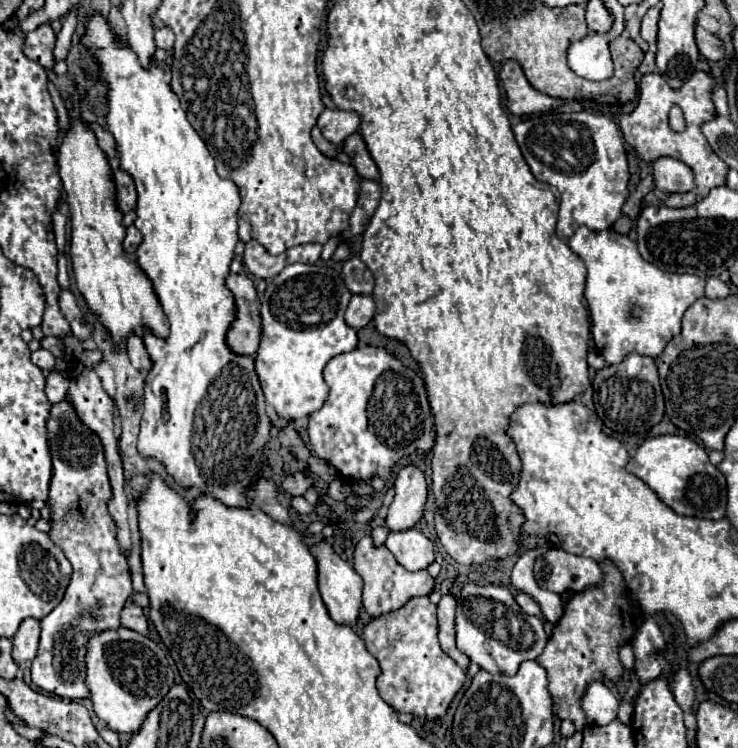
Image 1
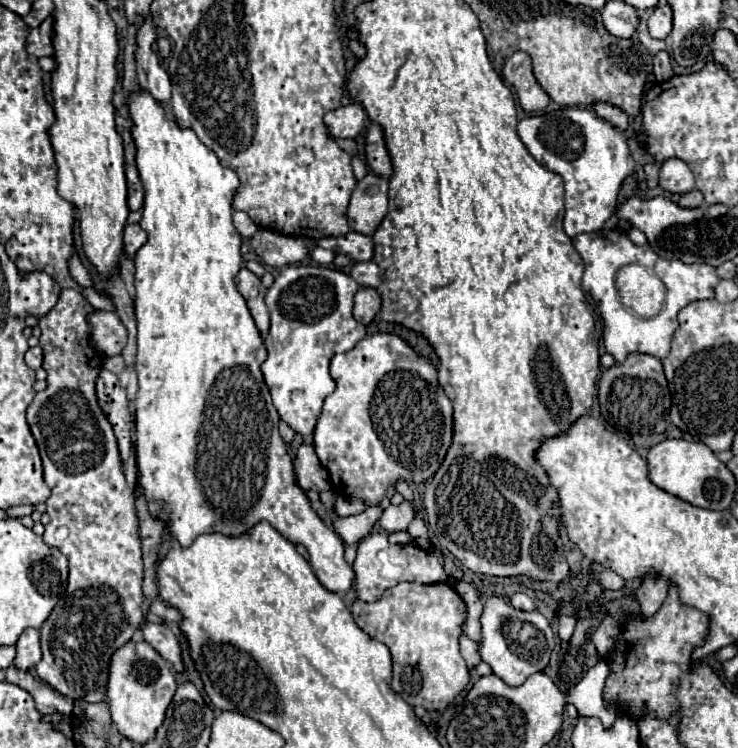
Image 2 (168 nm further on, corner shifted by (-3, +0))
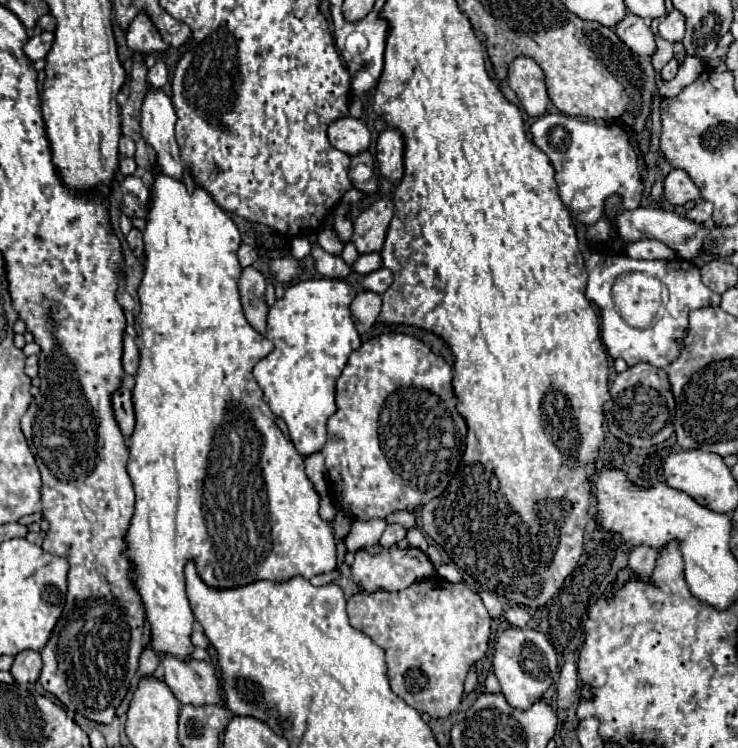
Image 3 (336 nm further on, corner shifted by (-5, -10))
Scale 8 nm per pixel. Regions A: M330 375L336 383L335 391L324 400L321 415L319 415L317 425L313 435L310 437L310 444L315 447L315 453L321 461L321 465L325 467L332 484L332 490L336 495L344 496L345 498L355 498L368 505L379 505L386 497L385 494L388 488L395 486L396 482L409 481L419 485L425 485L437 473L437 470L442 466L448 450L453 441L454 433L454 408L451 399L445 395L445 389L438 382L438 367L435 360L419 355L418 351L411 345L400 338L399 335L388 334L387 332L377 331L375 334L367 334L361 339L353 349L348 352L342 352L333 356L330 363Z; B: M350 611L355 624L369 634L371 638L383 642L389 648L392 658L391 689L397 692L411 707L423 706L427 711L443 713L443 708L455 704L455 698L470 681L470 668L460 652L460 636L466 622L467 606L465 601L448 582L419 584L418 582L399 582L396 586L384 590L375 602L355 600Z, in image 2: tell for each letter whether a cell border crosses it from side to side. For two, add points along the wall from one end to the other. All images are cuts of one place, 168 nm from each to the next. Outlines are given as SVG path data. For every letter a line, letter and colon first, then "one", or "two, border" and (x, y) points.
A: one
B: one

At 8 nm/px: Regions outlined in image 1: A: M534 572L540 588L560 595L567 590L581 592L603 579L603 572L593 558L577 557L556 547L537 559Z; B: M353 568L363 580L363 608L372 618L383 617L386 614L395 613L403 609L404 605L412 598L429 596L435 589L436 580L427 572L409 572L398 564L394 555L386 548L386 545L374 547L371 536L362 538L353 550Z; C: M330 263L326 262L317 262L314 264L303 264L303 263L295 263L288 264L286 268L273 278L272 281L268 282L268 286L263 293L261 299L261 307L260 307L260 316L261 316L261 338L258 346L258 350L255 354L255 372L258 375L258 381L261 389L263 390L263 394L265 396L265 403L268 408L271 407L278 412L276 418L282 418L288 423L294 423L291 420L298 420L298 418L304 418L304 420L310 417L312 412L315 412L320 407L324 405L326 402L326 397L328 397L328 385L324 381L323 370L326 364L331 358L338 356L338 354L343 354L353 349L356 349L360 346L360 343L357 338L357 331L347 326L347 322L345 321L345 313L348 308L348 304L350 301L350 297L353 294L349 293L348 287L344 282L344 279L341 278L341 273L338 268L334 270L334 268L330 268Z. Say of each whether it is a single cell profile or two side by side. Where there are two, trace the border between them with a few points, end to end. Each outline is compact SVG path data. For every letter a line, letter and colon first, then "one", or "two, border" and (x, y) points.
A: one
B: one
C: one

